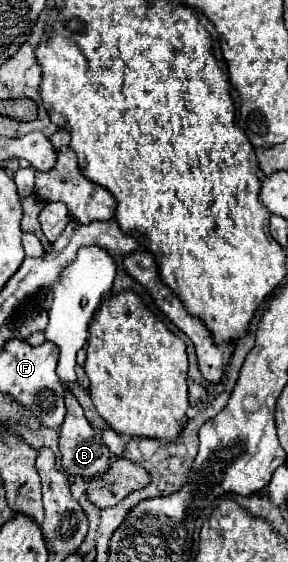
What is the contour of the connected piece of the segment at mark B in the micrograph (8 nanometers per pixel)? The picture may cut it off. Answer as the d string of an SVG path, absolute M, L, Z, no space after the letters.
M64 391L64 403L66 403L66 419L60 427L60 453L62 453L62 467L66 469L68 475L82 477L82 479L94 479L100 477L104 471L110 469L112 465L112 453L104 445L102 437L98 431L88 423L84 417L84 411L80 403L74 399L70 391Z

